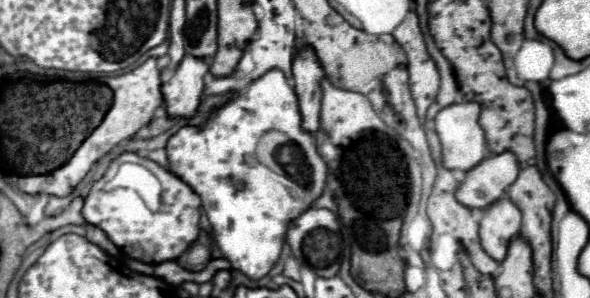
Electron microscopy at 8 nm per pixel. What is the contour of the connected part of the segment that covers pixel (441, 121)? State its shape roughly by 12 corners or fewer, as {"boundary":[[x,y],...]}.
{"boundary":[[478,102],[434,118],[442,162],[468,172],[488,156]]}

